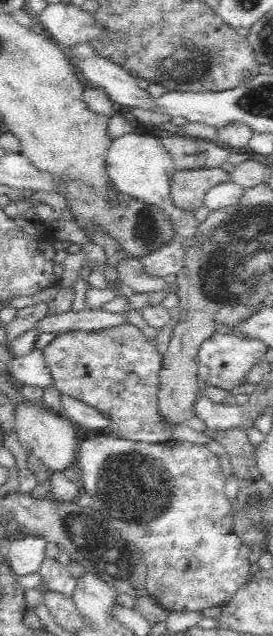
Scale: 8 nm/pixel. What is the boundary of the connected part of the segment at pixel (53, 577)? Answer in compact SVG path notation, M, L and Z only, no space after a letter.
M44 558L36 579L42 579L48 590L65 598L72 598L76 589L77 579L73 578L68 568L59 564L55 558Z

